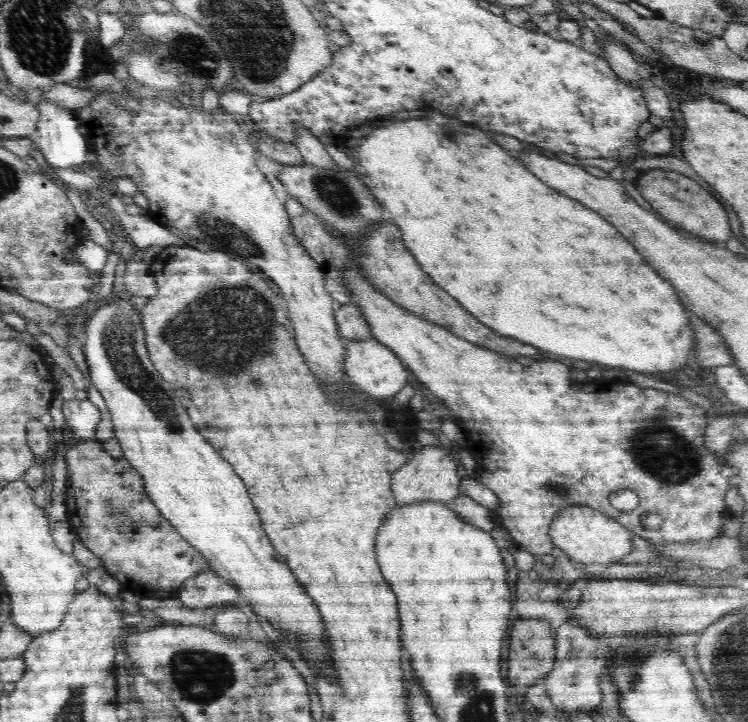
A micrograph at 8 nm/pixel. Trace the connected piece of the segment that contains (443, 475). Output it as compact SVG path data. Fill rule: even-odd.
M426 446L414 454L414 458L405 466L400 467L391 478L391 487L395 496L396 505L409 503L417 499L439 499L450 502L461 494L458 464L440 448Z

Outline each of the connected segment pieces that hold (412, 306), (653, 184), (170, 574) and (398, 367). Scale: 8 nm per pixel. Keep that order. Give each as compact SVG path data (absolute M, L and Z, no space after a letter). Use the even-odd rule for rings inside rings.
M392 220L381 223L384 224L384 228L380 228L376 236L372 236L372 256L368 256L368 272L372 272L372 280L376 280L376 284L380 284L384 292L388 292L388 297L392 301L402 305L408 312L416 313L419 317L448 329L449 332L467 342L484 349L494 350L498 355L506 354L509 358L512 356L542 358L540 350L532 345L501 336L488 328L488 325L481 324L475 319L475 316L468 312L454 296L446 289L440 288L432 277L424 272L415 256L407 249L402 232L392 224Z
M653 168L639 172L634 180L640 194L650 203L650 206L664 218L672 220L674 224L681 226L702 240L724 245L728 238L732 238L732 228L728 214L722 210L722 206L708 194L708 190L676 171Z
M98 440L79 441L76 445L71 447L65 455L67 463L67 483L66 483L66 506L68 511L67 521L71 524L72 532L75 534L75 538L78 538L80 542L83 542L86 548L93 552L101 560L101 566L111 574L121 584L121 590L130 591L134 593L136 598L141 596L148 596L148 594L142 594L142 590L158 590L158 594L154 596L159 600L176 598L175 592L178 591L184 580L190 577L198 576L204 572L211 570L208 561L205 556L201 555L188 541L182 538L182 535L178 534L178 531L170 524L164 516L157 510L156 505L152 502L152 499L148 496L148 493L144 490L144 481L142 480L140 473L138 473L128 461L124 458L114 459L106 450L102 447L102 442Z
M375 339L364 342L344 342L346 343L343 369L358 391L365 392L370 399L390 399L408 385L405 365L390 348L378 343Z

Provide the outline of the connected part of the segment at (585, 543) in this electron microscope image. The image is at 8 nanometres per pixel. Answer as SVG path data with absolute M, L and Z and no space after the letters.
M576 504L560 509L549 522L549 533L553 545L572 562L580 564L598 564L606 568L611 564L620 564L620 560L633 549L631 532L614 517L592 505Z

